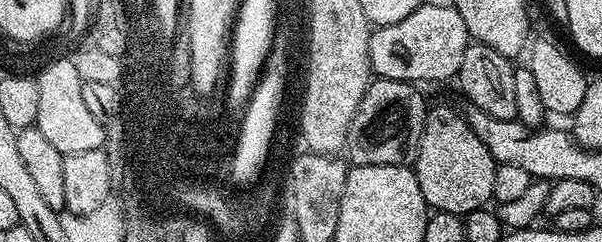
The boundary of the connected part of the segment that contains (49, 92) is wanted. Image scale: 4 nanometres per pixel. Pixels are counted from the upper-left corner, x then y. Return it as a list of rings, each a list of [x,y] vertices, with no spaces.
[[[63,59],[50,65],[39,83],[38,117],[35,126],[66,155],[83,157],[86,149],[103,148],[106,143],[104,124],[90,111],[84,96],[85,82]]]

